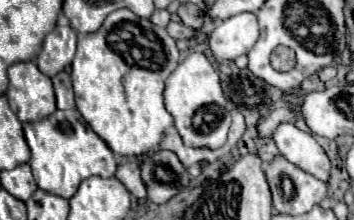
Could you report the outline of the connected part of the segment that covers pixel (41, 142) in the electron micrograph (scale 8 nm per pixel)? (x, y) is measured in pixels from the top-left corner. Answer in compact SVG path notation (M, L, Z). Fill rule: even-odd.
M72 109L64 111L64 121L60 123L54 115L46 117L42 121L26 123L24 125L24 137L28 141L28 147L32 151L30 167L34 173L34 179L40 189L46 189L48 193L60 195L70 199L78 185L92 175L98 177L114 177L116 161L110 147L90 129L90 125L82 119L82 115Z

